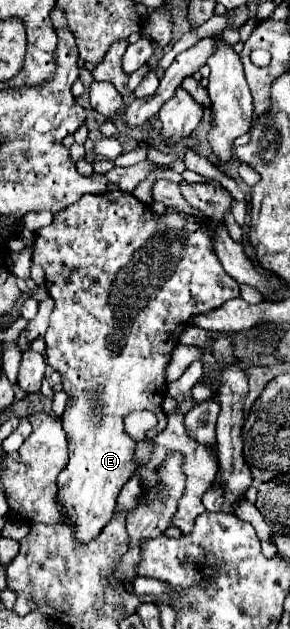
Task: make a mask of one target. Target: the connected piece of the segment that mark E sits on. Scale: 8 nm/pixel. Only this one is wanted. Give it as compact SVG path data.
M107 191L101 195L85 195L81 197L81 201L69 205L67 209L63 209L61 213L53 215L53 221L47 227L41 227L35 233L35 241L31 245L33 255L31 261L39 263L45 271L45 287L49 291L49 297L55 301L55 309L51 313L51 325L45 333L45 361L61 373L61 383L63 383L63 391L69 395L65 413L61 417L61 425L67 433L67 443L69 443L69 463L67 469L63 469L57 477L57 497L59 503L63 505L63 521L69 521L75 529L75 539L77 543L87 543L93 537L97 537L97 533L101 533L101 529L113 519L115 515L115 501L119 491L123 489L123 485L131 479L131 475L135 473L137 465L135 465L135 449L137 449L137 441L133 441L123 425L123 417L131 411L139 411L139 409L149 409L157 415L157 425L153 429L149 429L149 437L157 435L165 429L167 425L167 415L163 417L163 399L167 395L167 383L165 383L165 367L171 359L171 351L173 347L179 343L179 335L181 331L189 325L189 319L193 315L199 313L207 313L211 309L219 309L225 301L239 297L239 283L235 279L231 279L225 269L221 267L221 263L217 261L217 255L213 253L213 245L211 245L211 235L203 229L203 225L187 215L179 215L173 213L171 209L167 211L167 215L159 217L151 213L151 207L145 205L143 201L139 201L137 197L123 193L123 191Z

